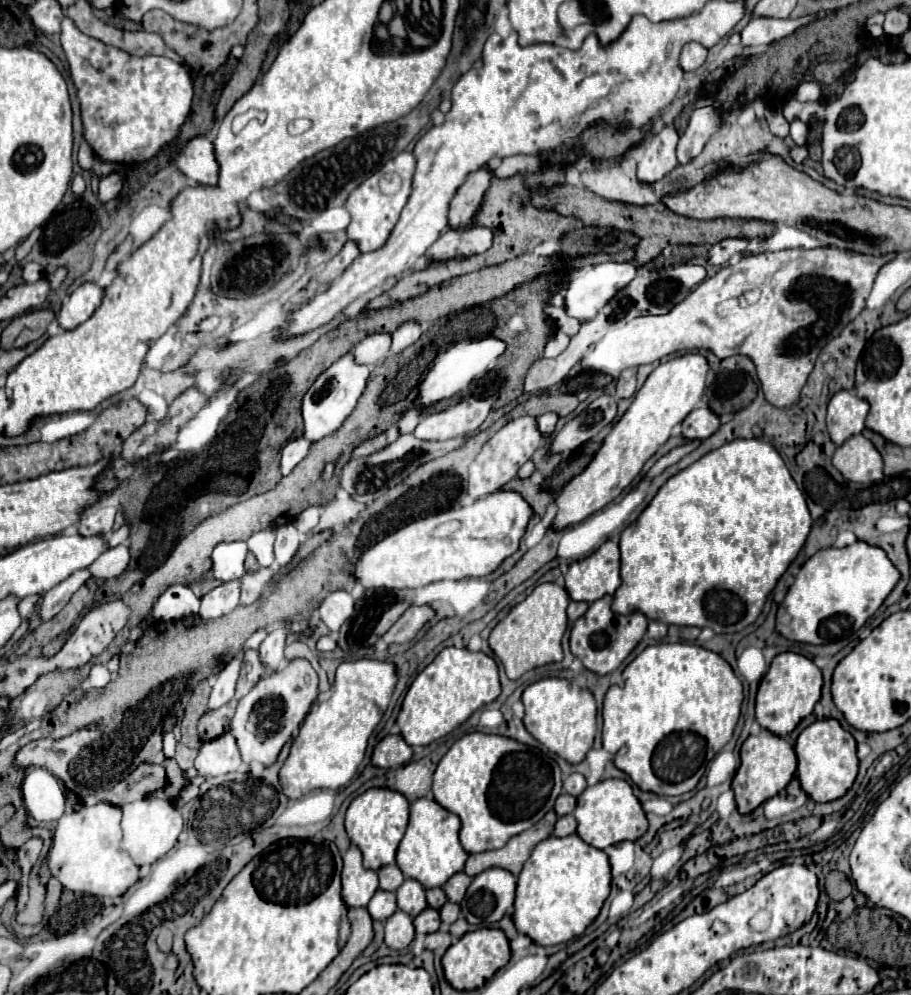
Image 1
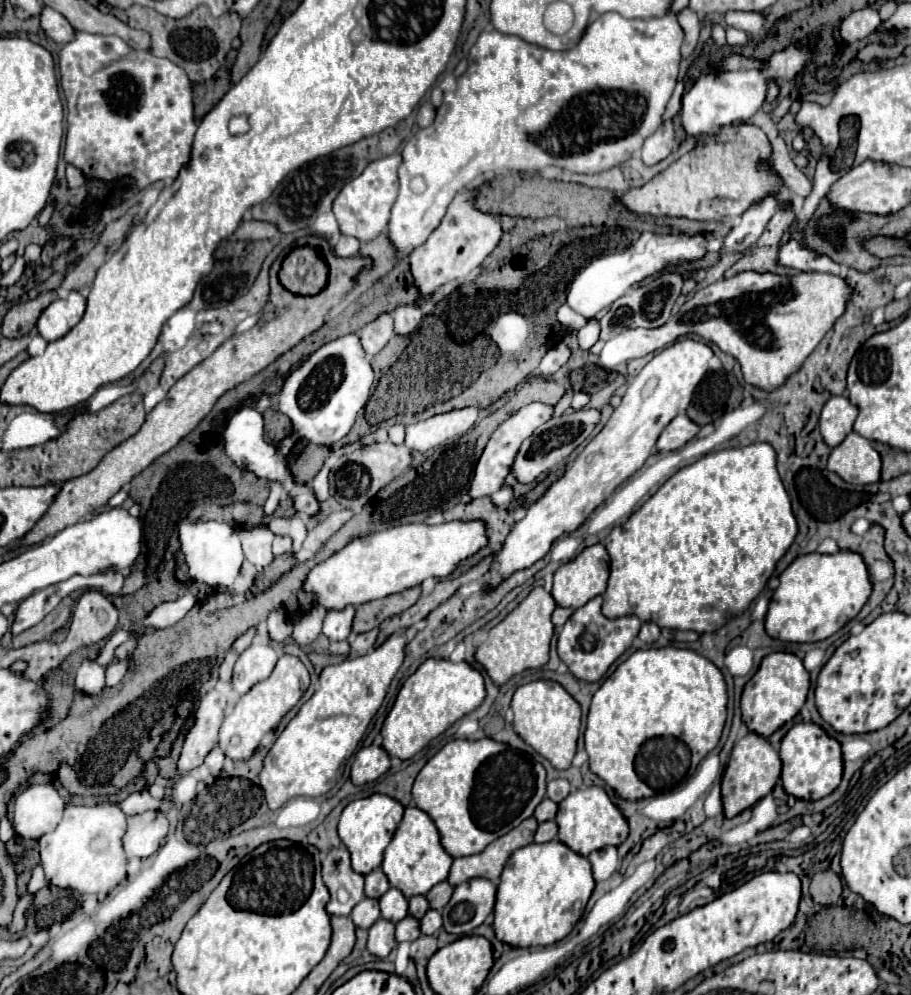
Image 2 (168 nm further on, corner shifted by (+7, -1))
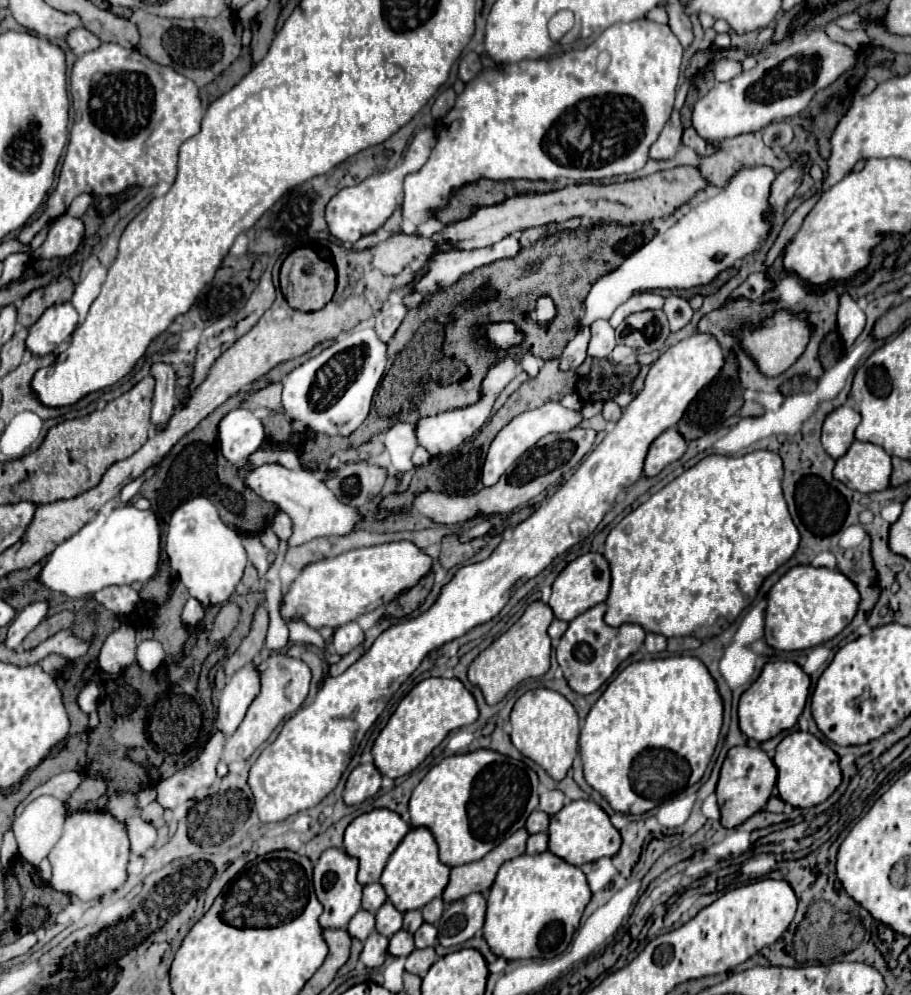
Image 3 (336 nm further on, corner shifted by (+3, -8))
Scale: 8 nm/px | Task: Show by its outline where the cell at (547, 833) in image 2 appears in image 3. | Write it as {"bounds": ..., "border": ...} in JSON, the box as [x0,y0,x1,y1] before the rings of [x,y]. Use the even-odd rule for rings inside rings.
{"bounds":[525,833,547,855],"border":[[[539,833],[539,835],[531,835],[527,839],[527,849],[525,853],[527,855],[535,855],[535,853],[543,853],[547,851],[547,835],[545,833]]]}

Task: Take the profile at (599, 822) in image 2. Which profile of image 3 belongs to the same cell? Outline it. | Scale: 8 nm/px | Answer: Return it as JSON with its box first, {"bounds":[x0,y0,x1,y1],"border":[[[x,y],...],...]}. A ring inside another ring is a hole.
{"bounds":[547,799,621,867],"border":[[[585,799],[571,801],[559,813],[551,815],[547,835],[549,835],[549,851],[575,867],[597,861],[601,857],[613,857],[621,847],[621,835],[611,825],[607,813],[593,801]]]}

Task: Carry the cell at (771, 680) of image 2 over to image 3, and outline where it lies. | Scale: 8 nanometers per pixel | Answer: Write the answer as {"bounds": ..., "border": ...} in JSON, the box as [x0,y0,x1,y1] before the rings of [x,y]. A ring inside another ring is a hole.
{"bounds":[739,661,811,743],"border":[[[775,661],[775,663],[767,663],[761,671],[761,675],[757,677],[757,681],[741,695],[739,701],[739,727],[741,731],[749,737],[755,739],[757,743],[763,743],[771,737],[775,737],[777,733],[791,729],[809,695],[809,685],[811,679],[809,675],[793,661]]]}

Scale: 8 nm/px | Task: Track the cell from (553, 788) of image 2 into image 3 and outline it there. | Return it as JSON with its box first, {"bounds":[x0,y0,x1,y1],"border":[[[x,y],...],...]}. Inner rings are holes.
{"bounds":[539,791,565,815],"border":[[[543,791],[541,795],[539,795],[539,811],[543,811],[543,813],[547,813],[547,815],[555,815],[557,811],[561,811],[561,807],[563,807],[563,803],[565,803],[565,795],[561,793],[561,791]]]}

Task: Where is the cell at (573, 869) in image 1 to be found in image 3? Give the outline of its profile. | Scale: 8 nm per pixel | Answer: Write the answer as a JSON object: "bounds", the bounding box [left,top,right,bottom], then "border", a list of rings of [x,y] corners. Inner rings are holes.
{"bounds":[483,851,591,961],"border":[[[551,851],[519,855],[503,867],[487,895],[483,939],[489,949],[507,961],[511,959],[553,959],[569,947],[591,891],[583,871],[565,863]]]}

